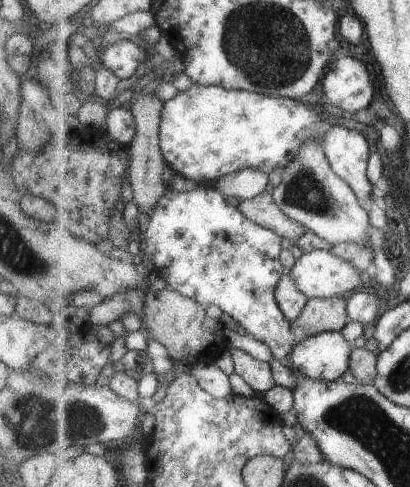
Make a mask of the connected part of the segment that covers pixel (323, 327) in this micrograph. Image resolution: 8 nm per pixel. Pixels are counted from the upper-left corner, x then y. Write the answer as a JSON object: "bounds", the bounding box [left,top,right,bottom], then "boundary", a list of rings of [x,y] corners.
{"bounds":[293,296,352,341],"boundary":[[[344,296],[311,298],[297,321],[293,321],[295,335],[303,341],[323,332],[340,332],[352,321],[349,302]]]}

